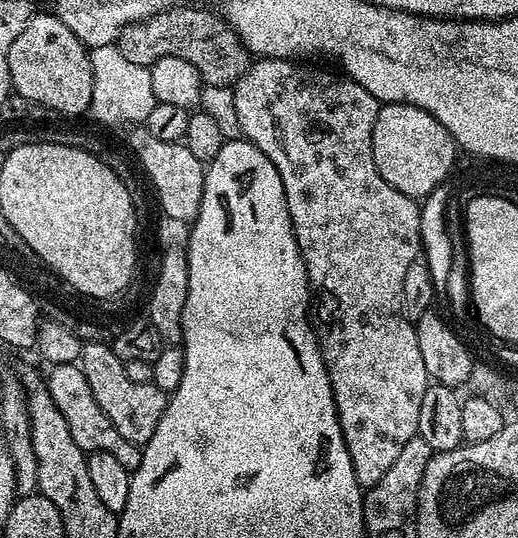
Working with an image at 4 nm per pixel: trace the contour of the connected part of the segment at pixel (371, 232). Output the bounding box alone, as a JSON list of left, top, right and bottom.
[232,59,430,489]

